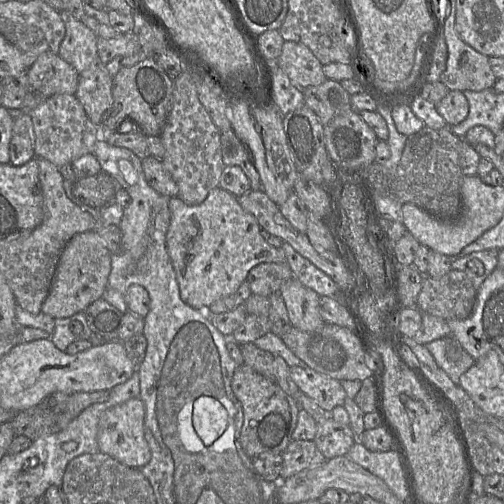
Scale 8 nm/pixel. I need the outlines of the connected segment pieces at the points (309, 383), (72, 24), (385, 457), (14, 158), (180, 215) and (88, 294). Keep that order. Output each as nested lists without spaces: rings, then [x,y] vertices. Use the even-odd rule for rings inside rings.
[[[309,366],[291,367],[291,378],[300,391],[313,399],[322,409],[331,413],[336,406],[343,406],[347,397],[339,380],[321,374]]]
[[[61,11],[60,16],[65,24],[65,36],[60,44],[58,55],[81,74],[100,62],[97,35],[69,11]]]
[[[357,440],[347,453],[354,462],[381,478],[395,496],[406,501],[406,489],[398,455],[394,450],[372,452]]]
[[[8,110],[14,116],[9,144],[10,163],[21,166],[35,157],[33,123],[29,111]]]
[[[216,187],[199,205],[188,205],[177,196],[169,199],[170,225],[166,234],[166,247],[176,273],[180,297],[184,303],[197,310],[207,312],[211,304],[234,294],[246,281],[249,271],[260,263],[286,262],[281,248],[269,245],[261,235],[261,227],[256,218],[245,211],[237,197]]]
[[[88,230],[74,235],[63,248],[56,271],[45,298],[41,312],[54,319],[68,318],[84,310],[95,300],[102,298],[107,289],[111,271],[112,253],[103,239],[95,232]]]

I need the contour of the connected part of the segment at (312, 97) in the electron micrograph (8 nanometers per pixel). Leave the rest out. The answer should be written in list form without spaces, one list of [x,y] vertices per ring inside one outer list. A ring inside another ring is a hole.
[[[327,79],[318,86],[302,88],[305,104],[312,109],[325,126],[339,112],[352,110],[351,95],[340,82]]]

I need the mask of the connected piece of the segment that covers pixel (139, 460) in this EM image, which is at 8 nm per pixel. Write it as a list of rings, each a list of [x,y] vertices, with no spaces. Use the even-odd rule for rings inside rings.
[[[140,397],[129,399],[103,412],[98,424],[99,451],[132,468],[140,469],[148,464],[152,454],[144,434],[145,415],[145,405]]]

